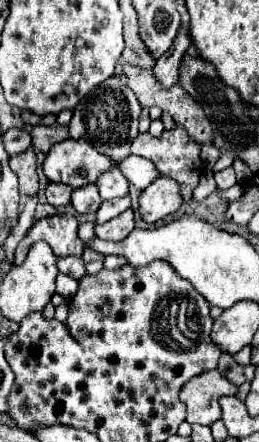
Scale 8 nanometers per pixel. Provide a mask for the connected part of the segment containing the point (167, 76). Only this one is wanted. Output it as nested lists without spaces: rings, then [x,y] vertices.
[[[179,29],[179,33],[177,33],[173,45],[169,47],[169,51],[155,61],[153,71],[155,71],[155,77],[157,77],[157,81],[161,83],[163,89],[171,89],[173,83],[177,83],[179,63],[181,63],[181,57],[183,57],[183,53],[189,45],[191,45],[189,35],[183,33],[183,29]]]

